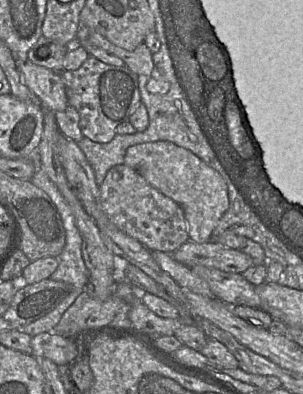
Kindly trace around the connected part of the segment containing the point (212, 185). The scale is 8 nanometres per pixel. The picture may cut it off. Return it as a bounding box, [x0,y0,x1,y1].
[123,141,228,243]

